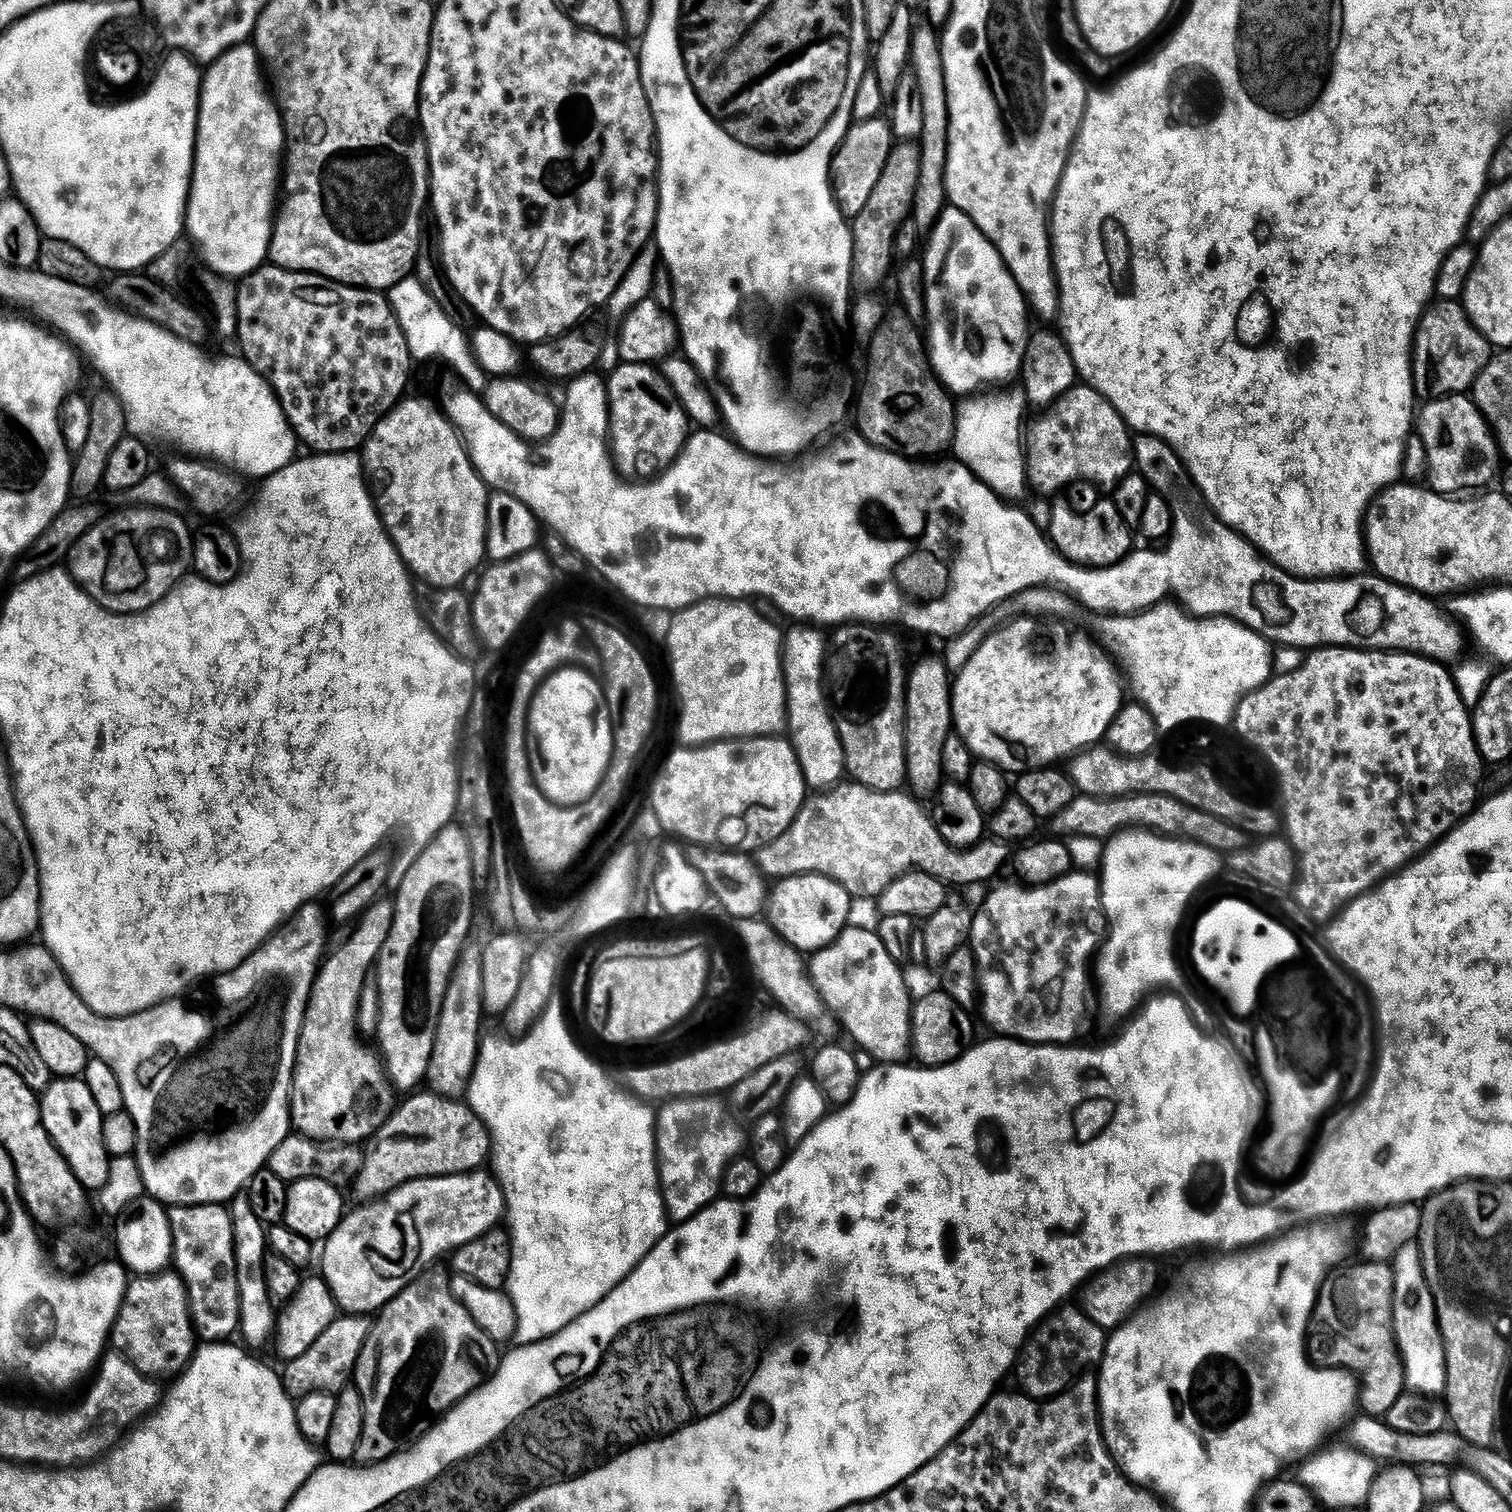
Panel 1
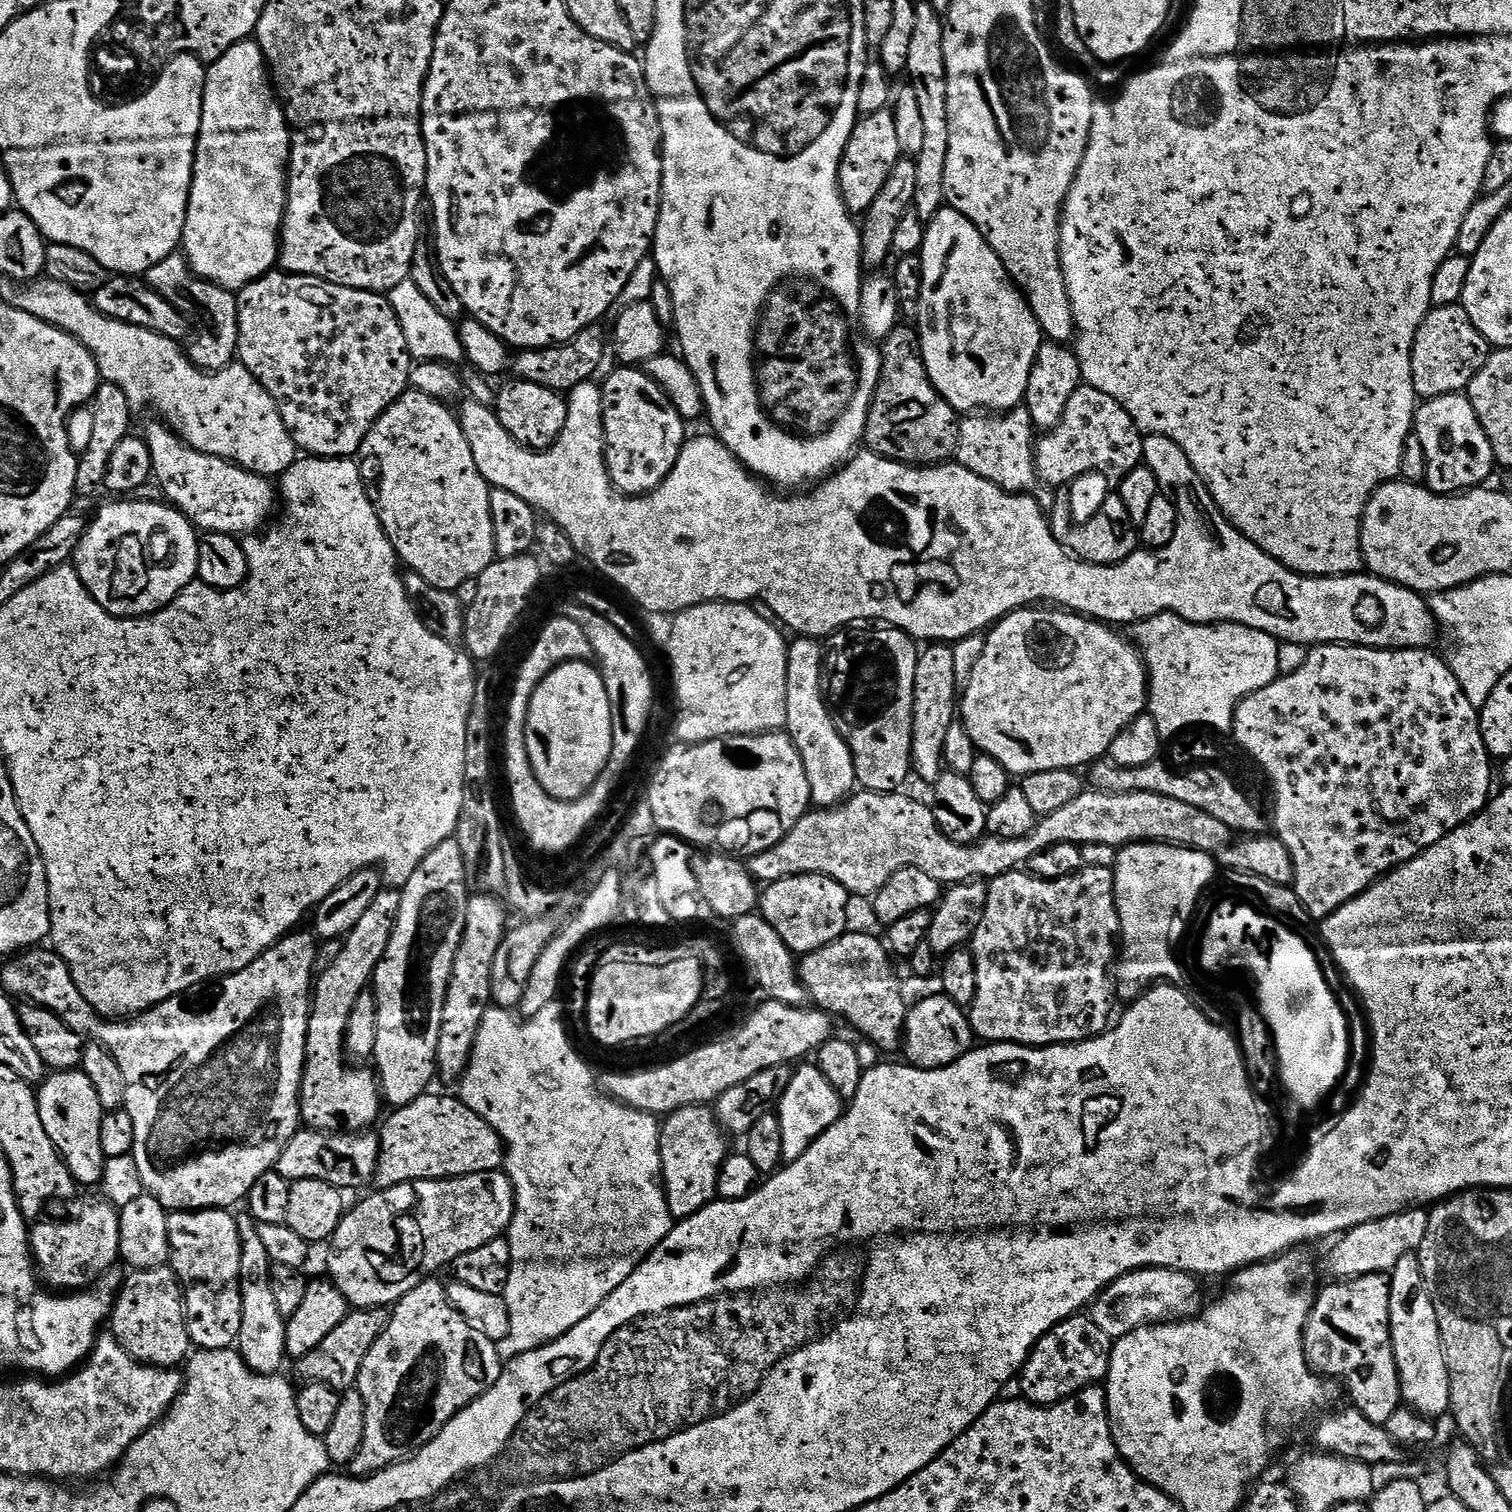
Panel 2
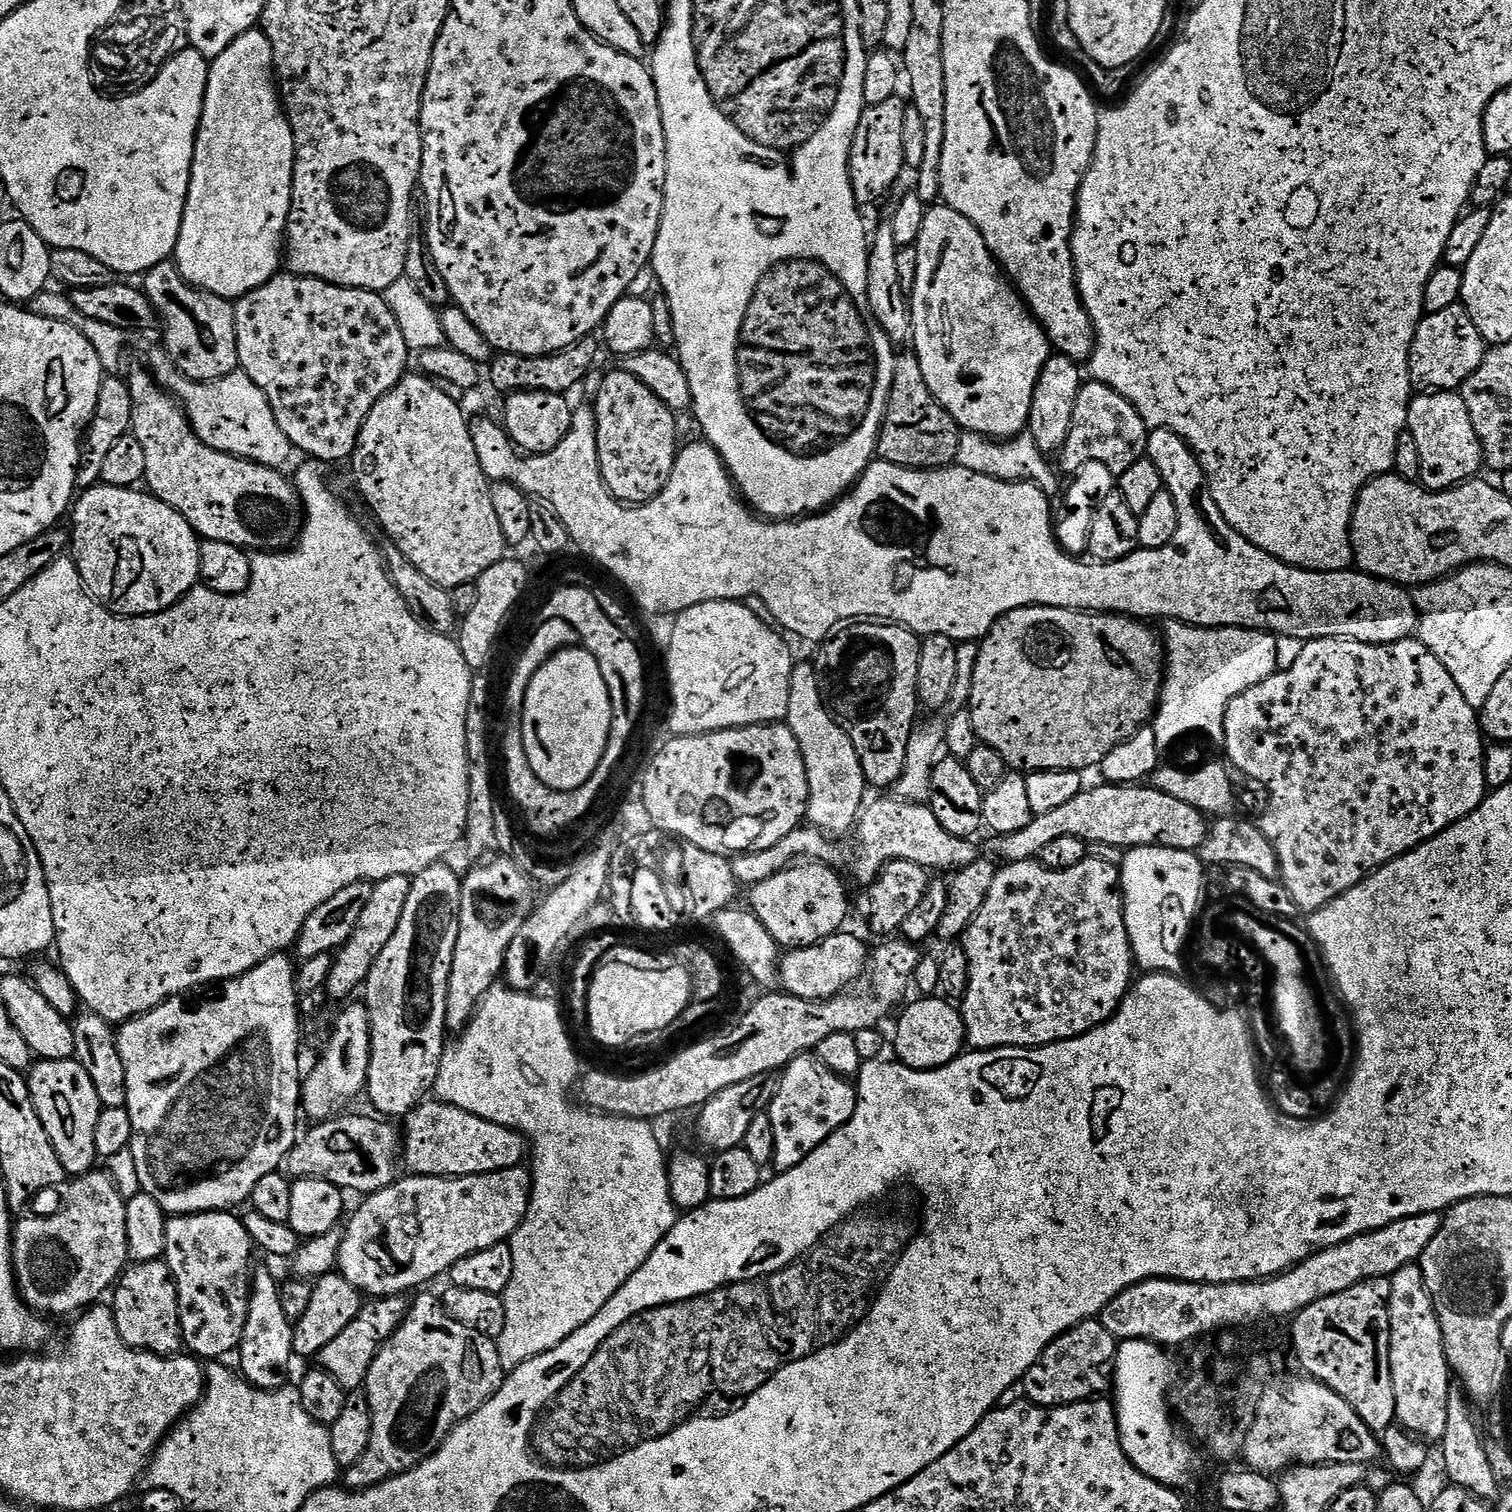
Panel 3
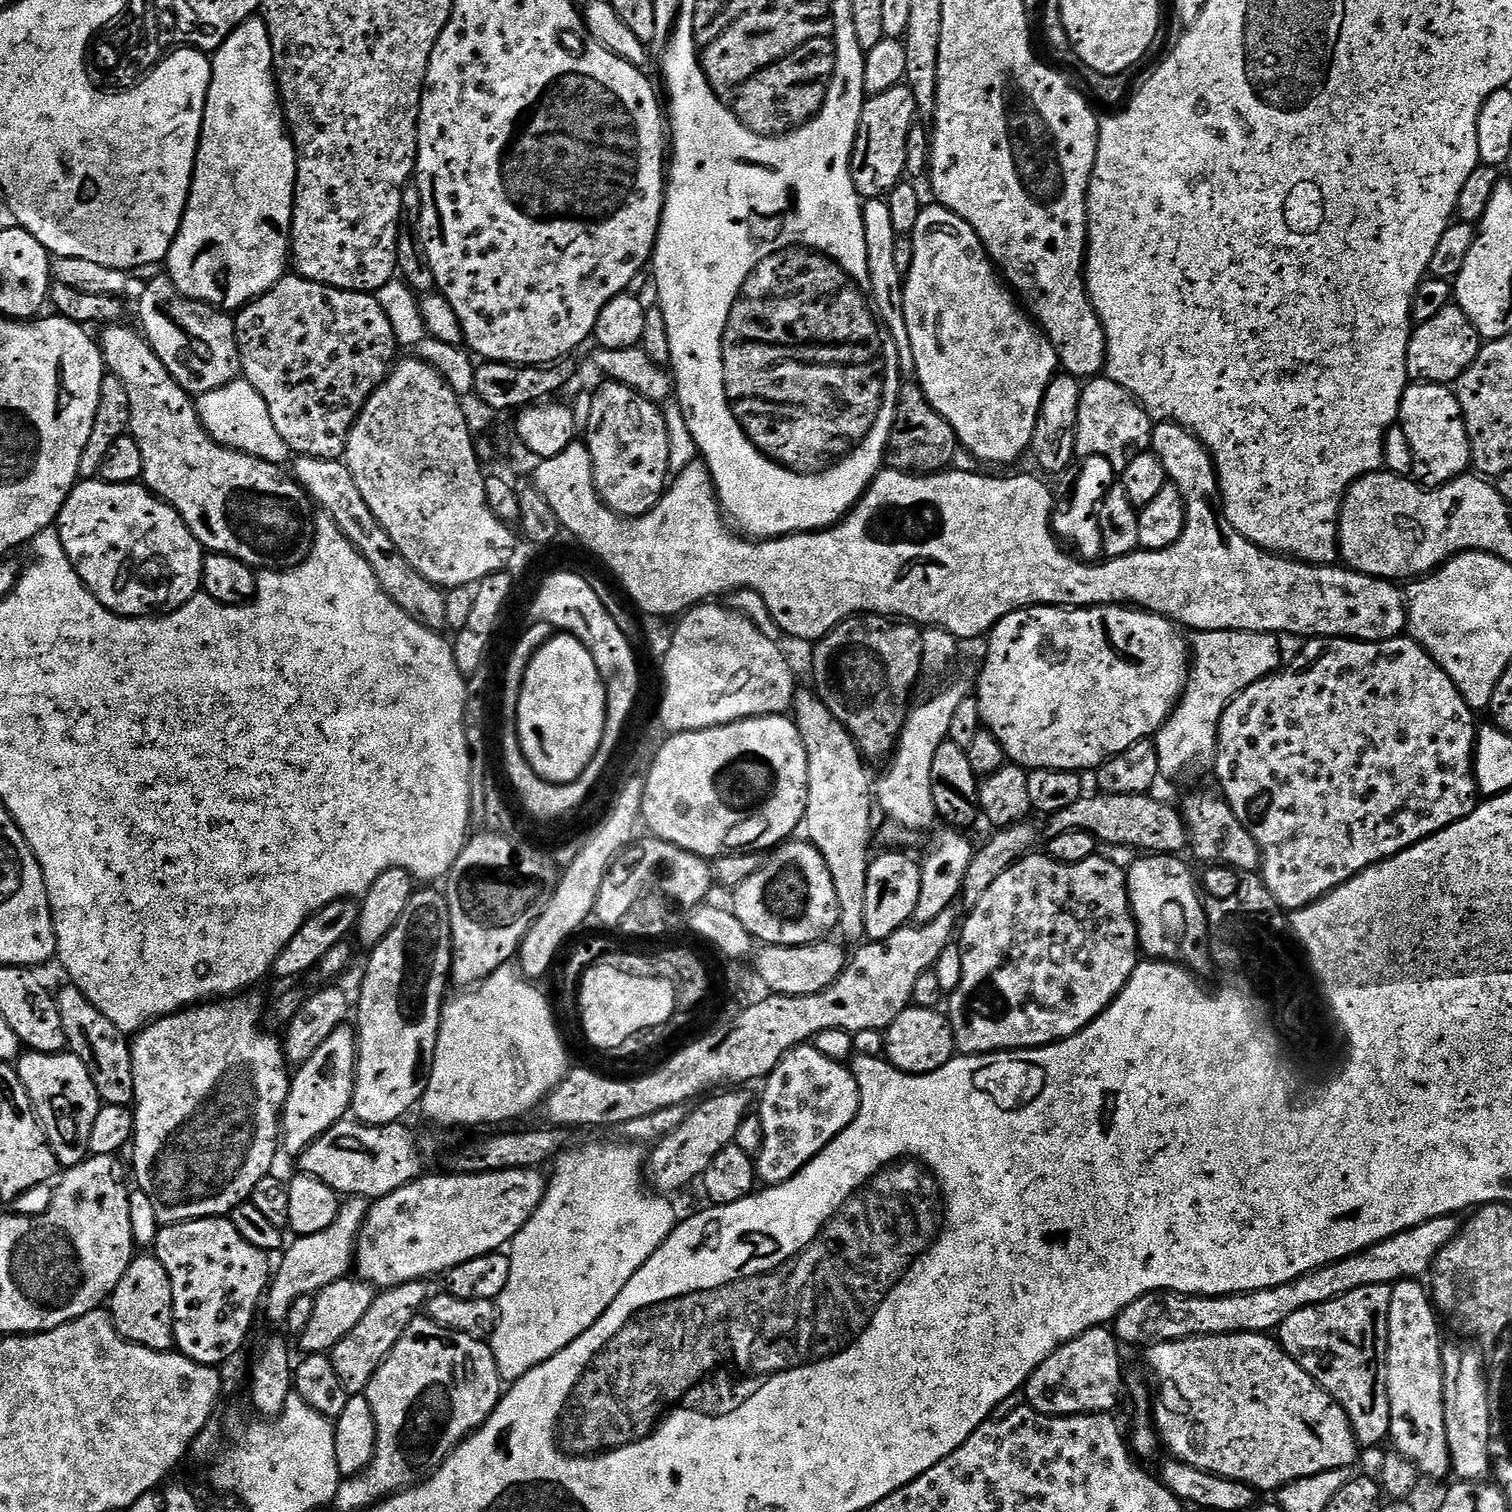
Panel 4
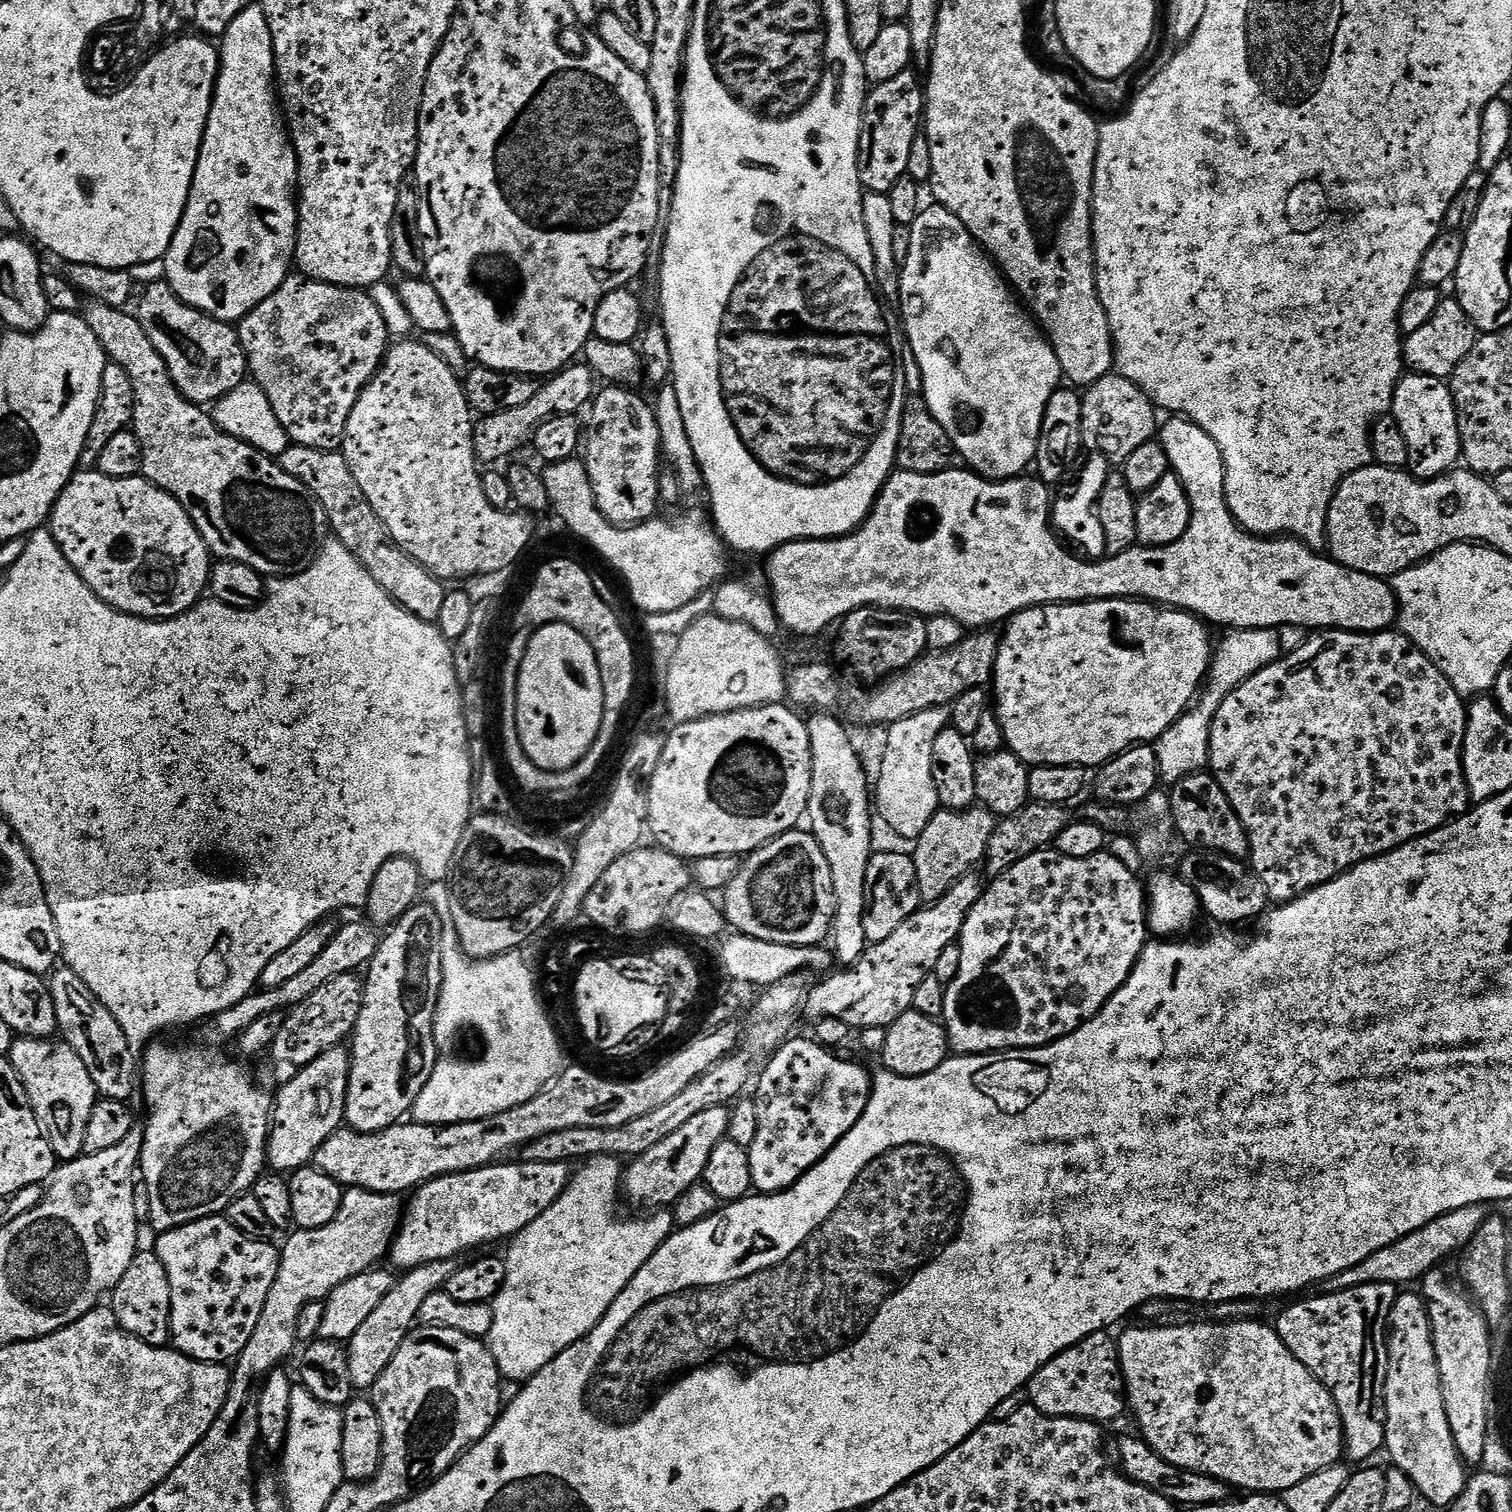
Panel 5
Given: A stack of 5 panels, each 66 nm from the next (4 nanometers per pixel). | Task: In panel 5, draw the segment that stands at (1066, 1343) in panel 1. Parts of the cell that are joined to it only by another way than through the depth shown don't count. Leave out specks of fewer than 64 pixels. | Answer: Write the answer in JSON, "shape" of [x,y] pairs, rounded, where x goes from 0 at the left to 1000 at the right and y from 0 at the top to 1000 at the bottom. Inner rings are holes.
{"shape":[[[733,880],[724,881],[716,885],[716,888],[702,893],[702,896],[694,898],[694,901],[692,901],[692,903],[689,903],[687,909],[684,909],[684,911],[680,913],[679,916],[679,928],[687,932],[690,937],[722,939],[728,943],[733,943],[735,939],[739,938],[743,934],[745,934],[745,921],[743,909],[741,903],[741,890],[739,884],[735,884],[735,882]]]}

